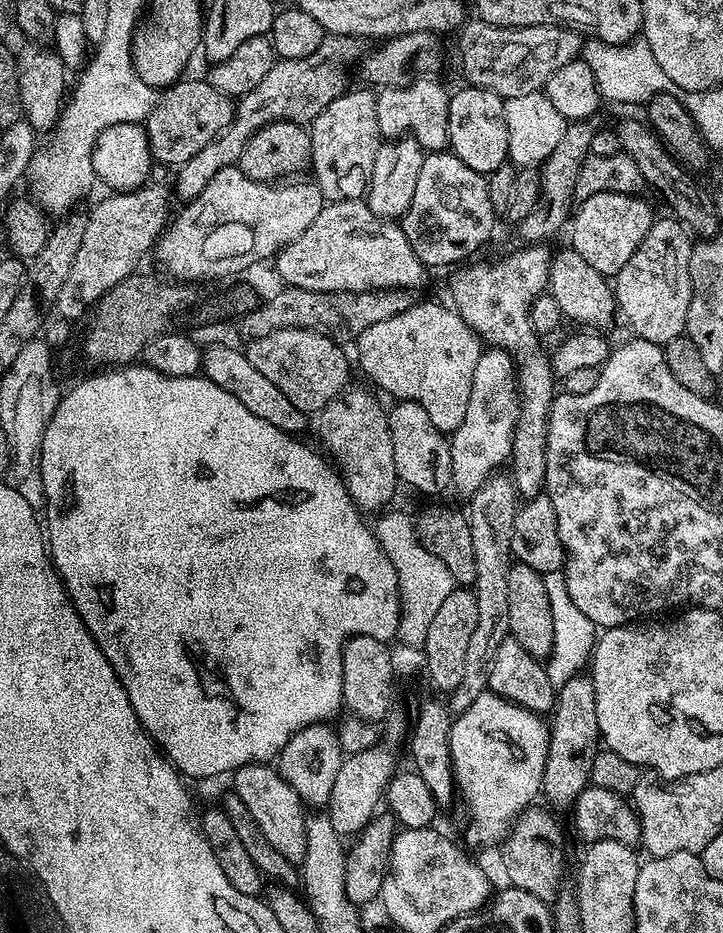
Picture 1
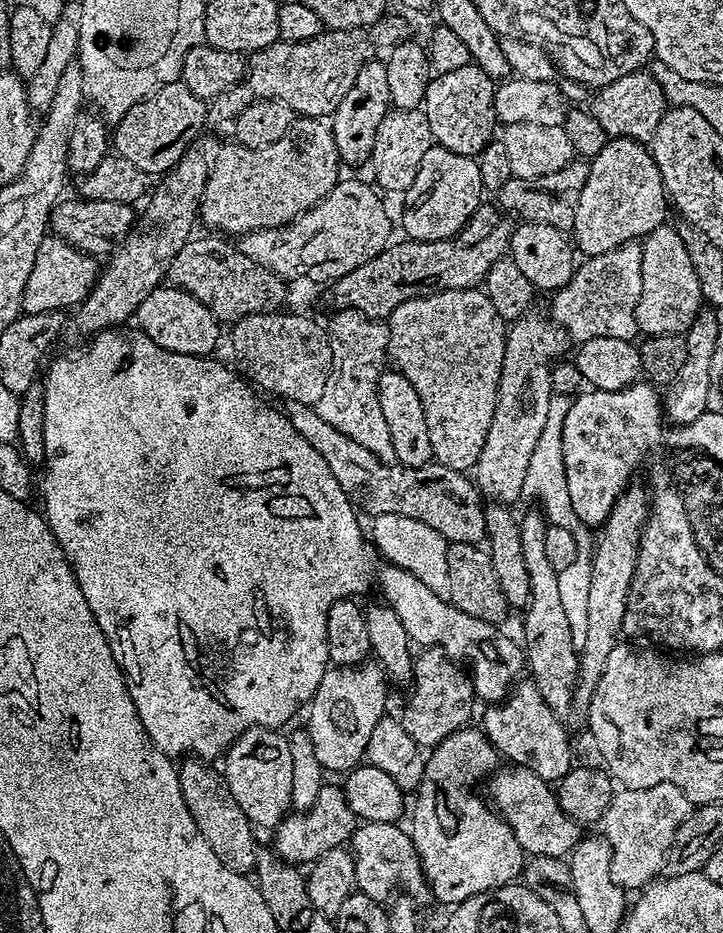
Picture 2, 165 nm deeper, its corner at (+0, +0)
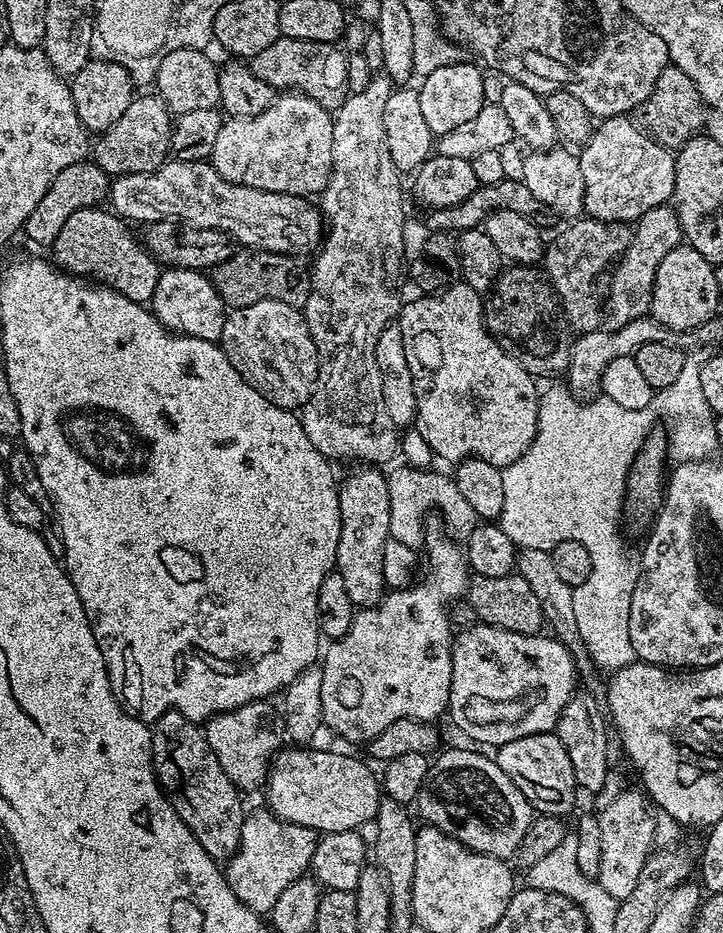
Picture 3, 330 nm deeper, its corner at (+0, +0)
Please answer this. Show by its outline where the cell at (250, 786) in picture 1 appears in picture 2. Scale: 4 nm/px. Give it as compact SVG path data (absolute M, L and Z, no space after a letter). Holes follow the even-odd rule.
M251 728L232 743L223 760L224 781L230 794L234 794L234 802L242 806L242 814L246 814L257 829L275 830L292 808L290 785L294 779L294 766L287 735L275 728Z

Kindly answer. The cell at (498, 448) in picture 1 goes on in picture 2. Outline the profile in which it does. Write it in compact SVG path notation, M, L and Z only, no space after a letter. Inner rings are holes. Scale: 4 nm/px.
M639 243L623 244L601 256L589 256L577 267L572 281L564 288L557 288L552 300L553 325L561 324L569 341L583 342L592 338L622 338L635 341L638 336L636 311L642 294L642 247Z

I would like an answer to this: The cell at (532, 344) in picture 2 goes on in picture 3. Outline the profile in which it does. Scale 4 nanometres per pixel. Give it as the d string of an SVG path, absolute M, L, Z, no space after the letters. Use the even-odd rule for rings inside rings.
M576 218L569 228L564 228L556 236L556 241L547 245L542 261L548 283L556 291L564 319L573 333L601 331L606 312L602 300L596 297L596 279L607 273L623 256L632 241L633 229L626 224L606 222L591 218Z

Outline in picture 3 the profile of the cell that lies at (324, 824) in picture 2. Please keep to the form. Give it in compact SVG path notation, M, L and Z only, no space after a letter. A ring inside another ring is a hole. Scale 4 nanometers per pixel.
M267 807L249 811L242 822L242 838L238 850L226 862L230 890L251 912L271 913L274 902L290 882L299 880L312 867L318 833L313 828L280 820Z

